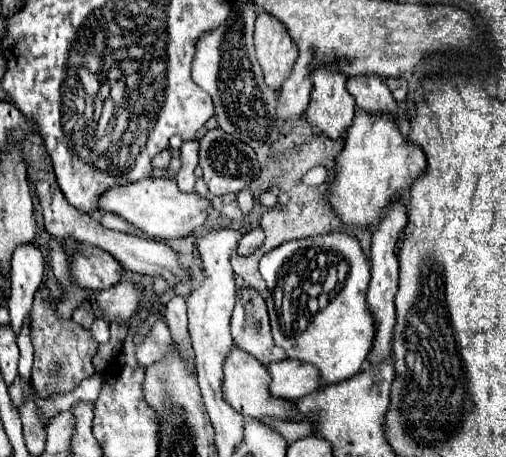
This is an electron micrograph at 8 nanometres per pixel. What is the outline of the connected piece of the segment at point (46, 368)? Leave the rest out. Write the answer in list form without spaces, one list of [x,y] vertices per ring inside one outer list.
[[[48,288],[39,289],[34,296],[32,307],[32,344],[34,344],[34,366],[32,386],[42,398],[54,398],[56,394],[72,392],[84,378],[94,374],[90,358],[94,356],[98,342],[90,330],[78,326],[72,320],[60,320],[56,314],[54,298]]]

